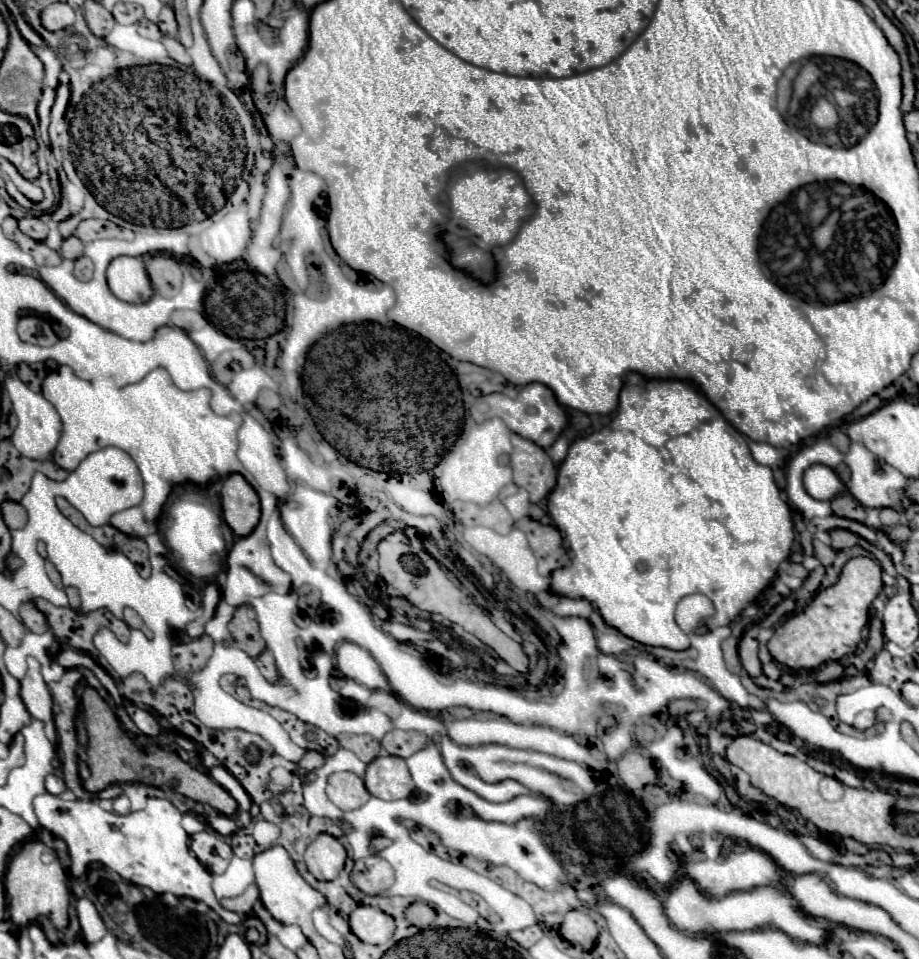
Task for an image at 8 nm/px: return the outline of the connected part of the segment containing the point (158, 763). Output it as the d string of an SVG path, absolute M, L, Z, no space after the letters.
M86 687L82 693L82 709L84 709L84 717L86 717L86 731L88 731L88 751L86 751L88 759L86 761L88 761L88 769L90 769L90 777L82 783L82 787L86 791L98 793L112 783L124 783L124 781L150 783L150 775L154 773L156 785L172 787L176 783L178 793L182 793L194 801L200 801L204 805L210 805L210 807L218 809L222 815L232 817L238 811L238 803L224 787L214 783L208 773L198 771L196 767L190 767L190 763L186 763L182 757L178 757L178 753L170 753L156 745L140 749L132 741L132 737L126 735L116 713L106 705L106 701L92 687Z

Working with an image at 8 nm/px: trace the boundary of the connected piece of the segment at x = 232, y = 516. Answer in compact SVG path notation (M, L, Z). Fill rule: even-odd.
M230 475L222 483L224 519L238 537L254 531L260 519L260 501L252 485L242 475Z

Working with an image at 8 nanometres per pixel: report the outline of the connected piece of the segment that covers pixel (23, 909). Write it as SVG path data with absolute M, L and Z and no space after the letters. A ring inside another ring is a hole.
M28 841L22 849L12 857L4 887L10 899L10 919L18 927L26 927L28 923L36 921L38 917L48 917L56 929L68 927L68 905L70 893L66 887L66 875L60 867L56 851L46 847L42 841ZM44 853L44 855L42 855Z

